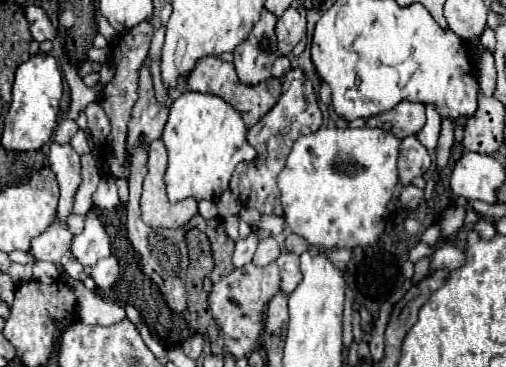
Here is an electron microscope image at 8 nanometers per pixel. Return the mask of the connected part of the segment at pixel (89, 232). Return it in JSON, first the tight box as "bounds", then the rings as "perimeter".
{"bounds":[72,210,110,266],"perimeter":[[[90,210],[86,214],[86,226],[84,226],[82,234],[78,234],[74,238],[72,252],[84,266],[94,266],[100,258],[110,256],[108,234],[94,210]]]}

